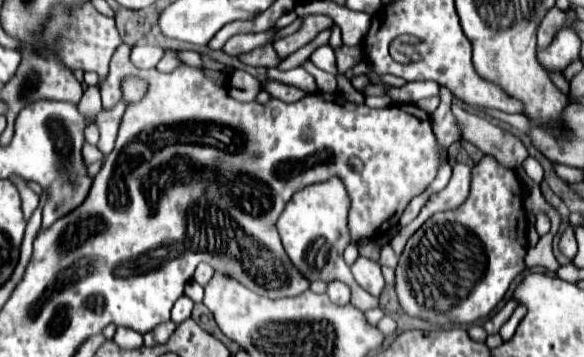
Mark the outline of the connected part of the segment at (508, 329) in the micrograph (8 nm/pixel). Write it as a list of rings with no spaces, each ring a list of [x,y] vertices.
[[[516,307],[516,311],[512,313],[512,317],[502,325],[502,329],[500,329],[500,337],[504,339],[504,341],[508,341],[512,335],[514,335],[514,331],[516,331],[516,327],[518,327],[518,323],[522,321],[522,317],[524,317],[524,309],[526,307]]]

